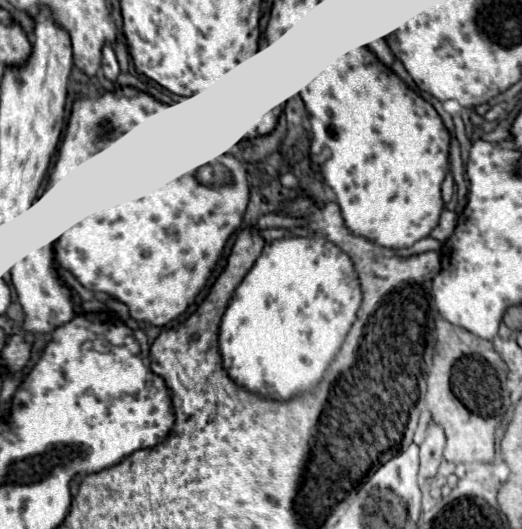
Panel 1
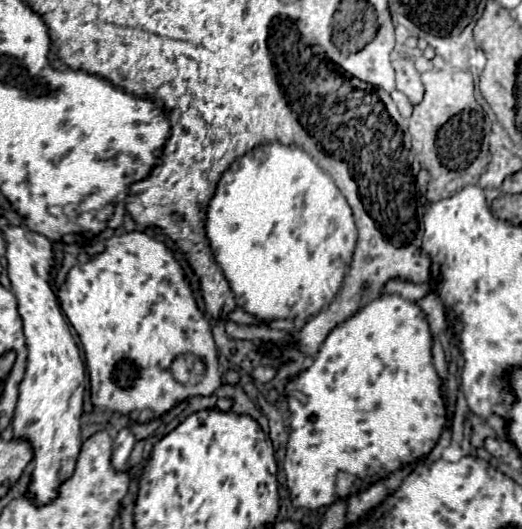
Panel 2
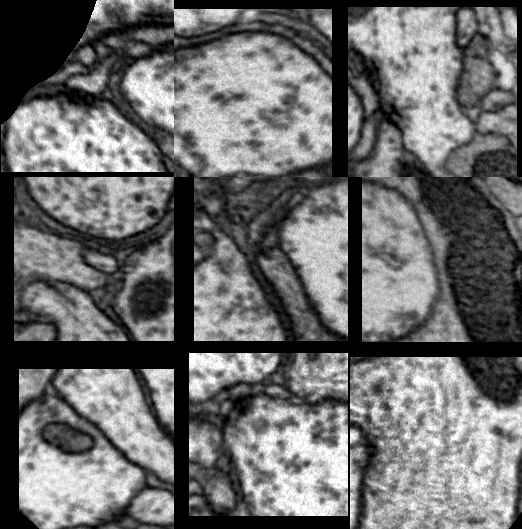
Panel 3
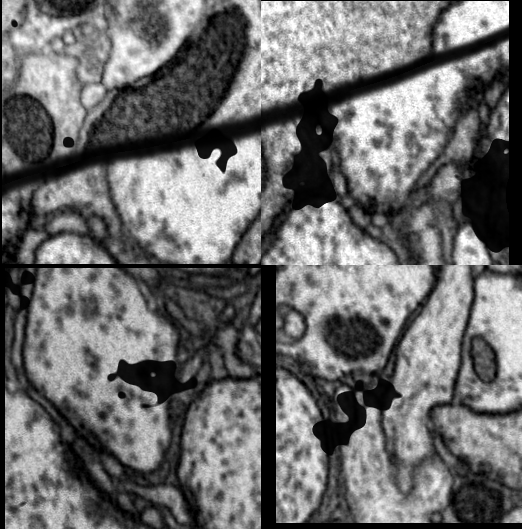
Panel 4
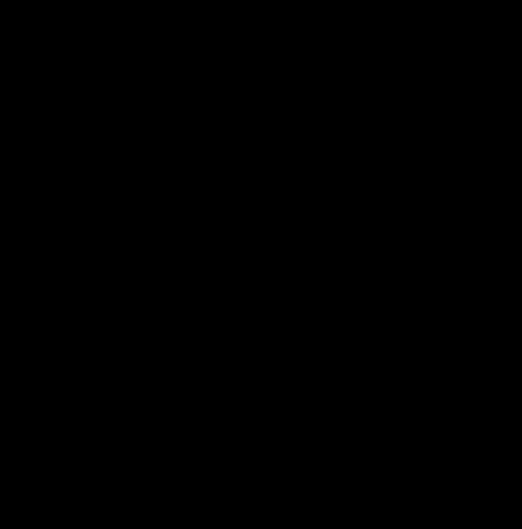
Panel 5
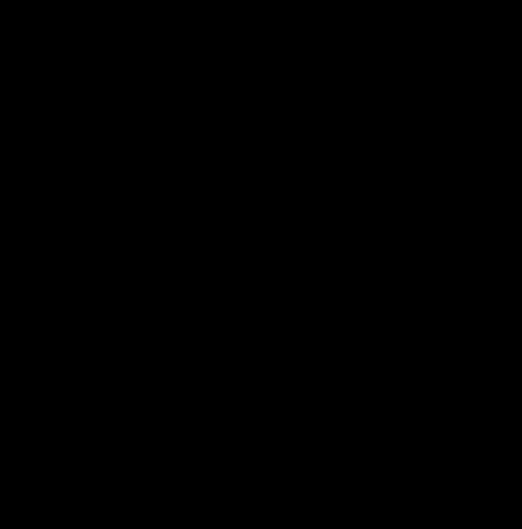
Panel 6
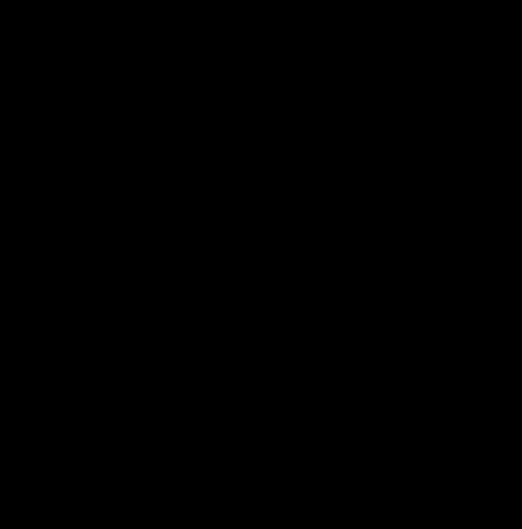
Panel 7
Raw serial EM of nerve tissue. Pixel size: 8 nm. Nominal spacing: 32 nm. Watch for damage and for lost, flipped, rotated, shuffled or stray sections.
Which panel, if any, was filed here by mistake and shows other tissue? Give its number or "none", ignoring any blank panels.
none

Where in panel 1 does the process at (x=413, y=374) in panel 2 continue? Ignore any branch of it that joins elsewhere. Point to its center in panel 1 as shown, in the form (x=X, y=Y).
(x=384, y=150)

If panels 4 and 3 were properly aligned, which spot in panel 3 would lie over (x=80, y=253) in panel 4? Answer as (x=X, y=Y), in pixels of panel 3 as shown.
(x=324, y=141)

